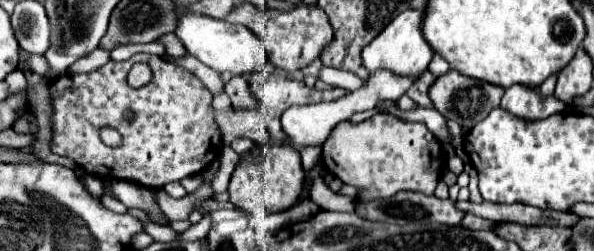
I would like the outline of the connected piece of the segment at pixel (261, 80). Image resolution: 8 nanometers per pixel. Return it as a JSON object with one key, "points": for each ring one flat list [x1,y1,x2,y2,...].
{"points":[[252,73,250,75,250,89,252,93,256,95,258,99,258,111,272,135,272,139,282,139,284,137,284,131,280,127,280,117,284,113,284,109,292,107,292,105,308,105,308,103,320,103,320,101,336,101,340,97,344,97,348,91,346,89,340,89,340,87,334,87,334,89,314,89,314,87,308,87,304,81,296,81,296,79,286,79,282,75,276,75,276,73]]}

